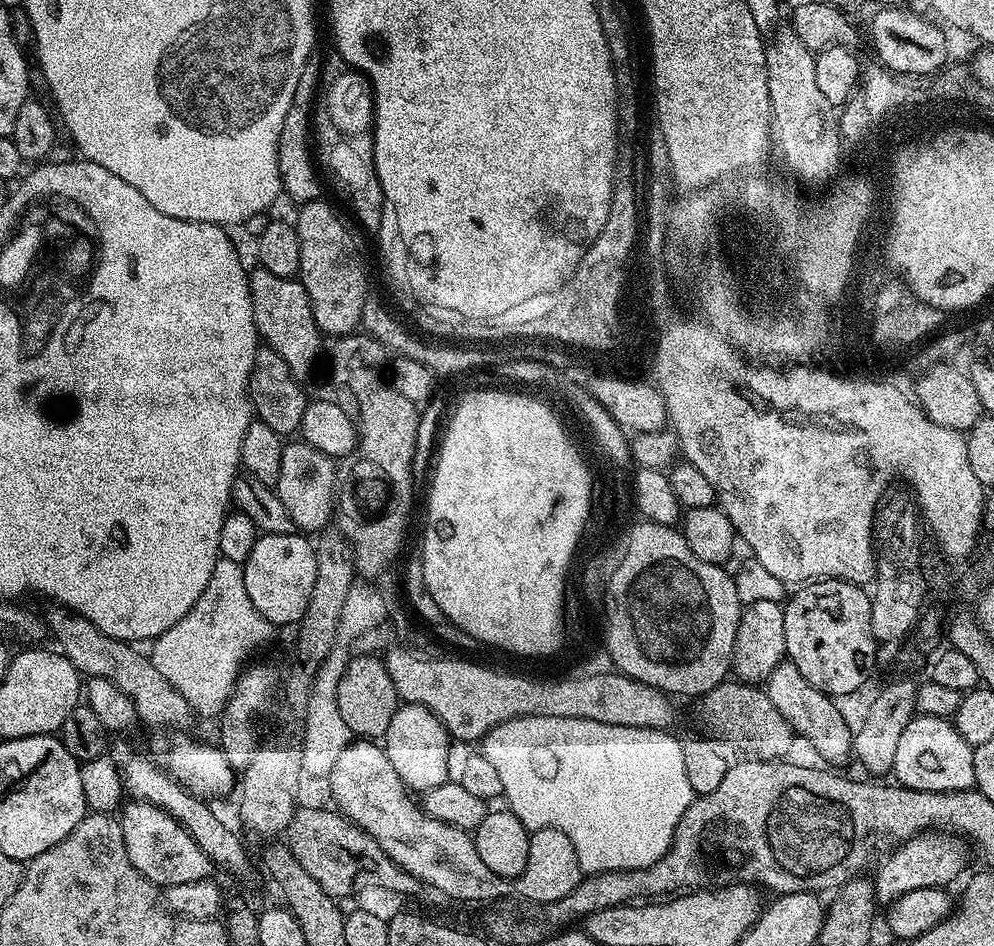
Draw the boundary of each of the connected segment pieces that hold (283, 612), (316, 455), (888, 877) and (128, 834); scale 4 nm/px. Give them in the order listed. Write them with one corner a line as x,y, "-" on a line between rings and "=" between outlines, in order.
260,534
242,565
250,602
273,626
295,625
306,612
315,582
315,547
304,534
=
303,440
289,441
284,444
282,454
282,470
275,485
279,500
286,506
295,529
306,534
323,531
330,514
334,512
334,497
336,494
336,466
333,459
314,450
=
925,830
907,837
888,856
888,861
874,875
876,898
881,905
891,905
902,894
923,888
944,888
960,876
968,864
968,848
965,837
943,830
=
128,802
123,805
118,819
130,862
152,884
167,886
178,882
194,882
209,875
210,861
206,854
202,854
198,842
190,838
179,820
158,806

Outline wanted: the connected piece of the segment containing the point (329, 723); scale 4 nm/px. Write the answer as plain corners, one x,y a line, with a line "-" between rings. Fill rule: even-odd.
340,646
333,647
332,651
325,656
324,663
320,665
320,670
315,673
312,681
312,696
308,700
308,711
303,721
305,722
304,744
302,743
300,748
302,766
307,775
328,777
330,770
334,770
334,762
338,762
338,754
342,754
342,750
346,750
346,746
354,739
338,710
338,682
342,678
348,661
349,657
344,656

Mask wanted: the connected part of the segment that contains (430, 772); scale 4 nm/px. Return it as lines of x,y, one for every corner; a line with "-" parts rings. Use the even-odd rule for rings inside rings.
405,703
399,705
390,720
390,726
387,727
387,734
382,737
382,746
400,780
411,791
425,792
449,781
448,770
450,768
450,746
452,746
452,740
437,716
432,711
426,710
424,706

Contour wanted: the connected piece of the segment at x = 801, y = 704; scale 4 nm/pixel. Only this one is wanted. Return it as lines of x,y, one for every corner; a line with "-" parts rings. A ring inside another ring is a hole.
785,658
778,666
774,666
766,681
766,691
778,712
798,735
804,737
807,747
825,760
821,760
825,765
840,766
836,764
853,755
854,732
851,727
848,729
848,724
836,705
839,703
822,690
810,686
810,682
806,682
806,677
798,671
798,666
794,666
792,660

